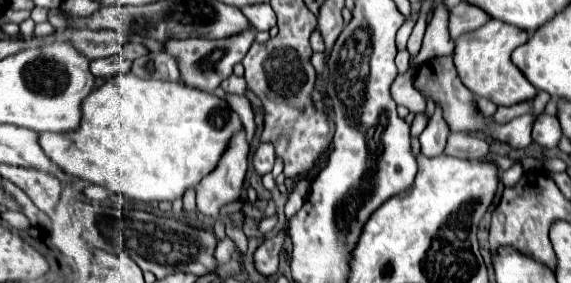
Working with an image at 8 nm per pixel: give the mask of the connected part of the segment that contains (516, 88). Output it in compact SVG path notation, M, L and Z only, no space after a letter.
M496 19L488 21L476 31L460 35L456 39L454 65L462 83L478 97L486 97L496 105L510 107L520 101L532 101L532 97L536 97L536 89L526 81L524 73L520 73L516 65L512 65L512 49L516 49L516 45L522 45L528 37L530 35L524 29Z

